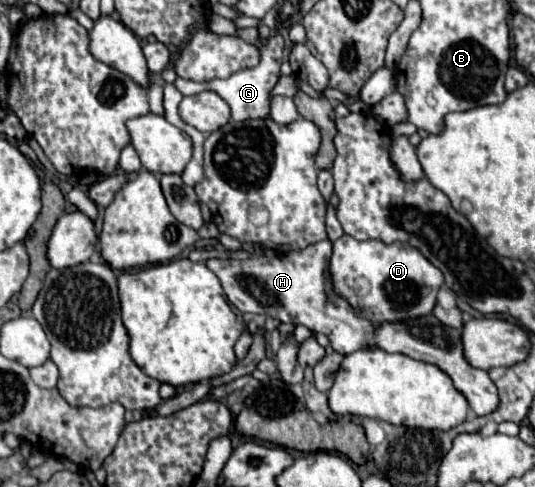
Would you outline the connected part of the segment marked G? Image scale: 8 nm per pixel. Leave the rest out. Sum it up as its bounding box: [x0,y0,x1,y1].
[174,37,282,121]

